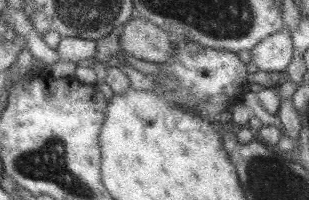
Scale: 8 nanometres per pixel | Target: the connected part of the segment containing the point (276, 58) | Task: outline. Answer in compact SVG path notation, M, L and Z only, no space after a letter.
M280 29L260 40L250 50L251 61L264 72L282 72L292 58L292 42L288 29Z

